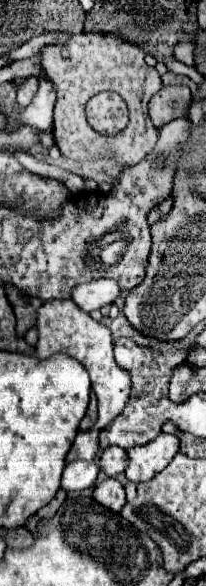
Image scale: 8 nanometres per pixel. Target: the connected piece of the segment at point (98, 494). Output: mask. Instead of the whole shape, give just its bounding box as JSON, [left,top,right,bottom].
[94,479,126,513]

